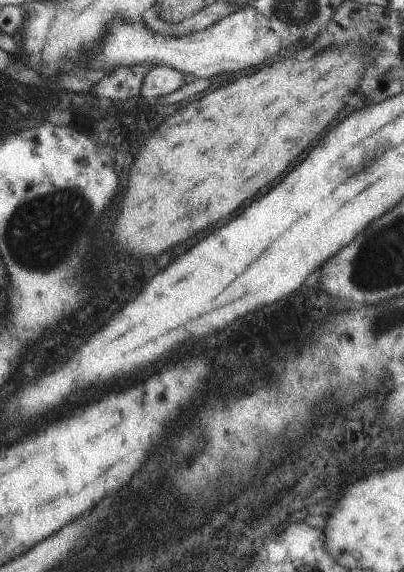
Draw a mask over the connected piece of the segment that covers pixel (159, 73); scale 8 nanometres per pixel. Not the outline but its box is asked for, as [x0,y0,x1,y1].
[139,65,184,102]

